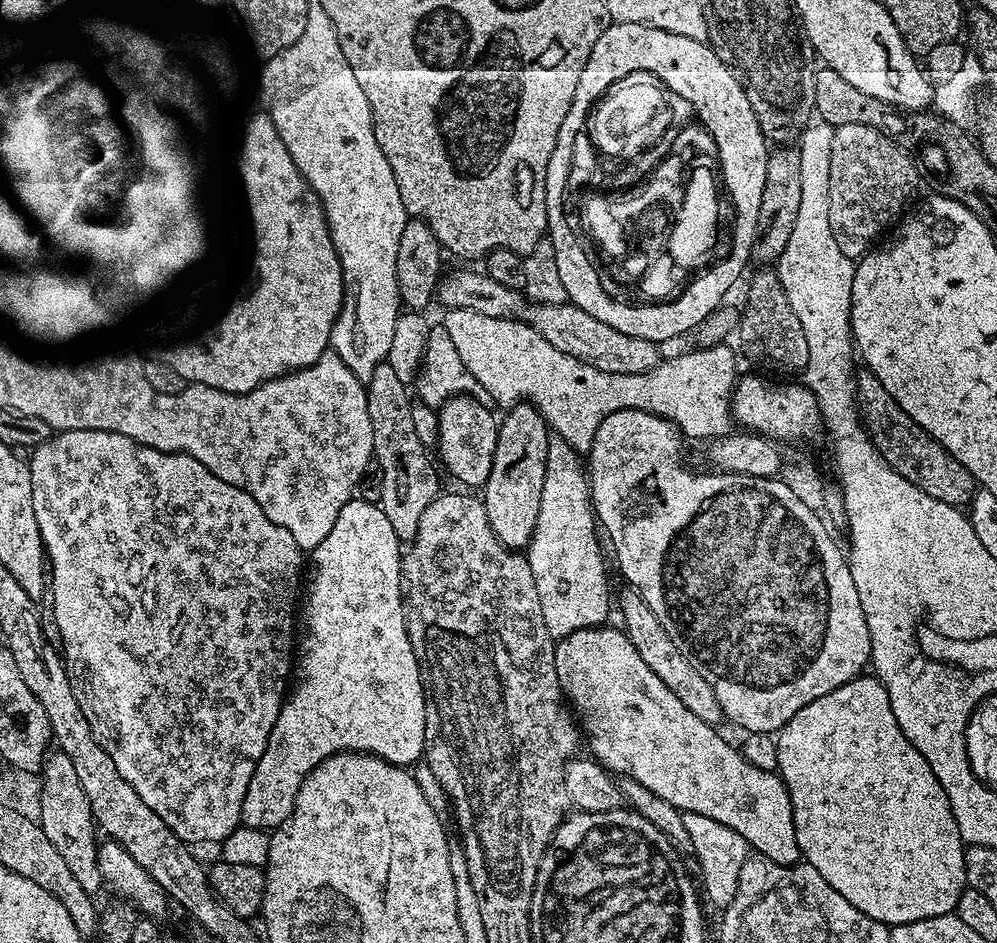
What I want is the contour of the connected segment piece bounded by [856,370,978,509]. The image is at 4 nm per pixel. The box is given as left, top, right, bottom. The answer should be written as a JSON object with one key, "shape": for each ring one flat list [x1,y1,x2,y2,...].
{"shape":[[867,370,859,373,856,396,862,405,864,431,885,462,899,476,906,478,906,482,914,482,914,486,926,490,930,498,938,498,938,502,946,502,958,509,971,505,978,485,970,474,968,465,958,462,958,458,954,458,935,438,926,434,926,430,922,430,922,426,918,426,918,422,914,422,914,418,910,418,910,414,906,414,906,410,902,410,894,398,890,398,875,374]]}

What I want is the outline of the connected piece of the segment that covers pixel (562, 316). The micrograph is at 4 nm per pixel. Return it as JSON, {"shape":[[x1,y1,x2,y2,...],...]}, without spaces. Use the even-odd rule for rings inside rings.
{"shape":[[571,302,548,304,546,340,556,350,570,354,606,374,644,375,645,372,656,367,660,361,660,354,658,354,660,350,656,344,651,343,648,339,634,338,633,335,614,330,612,326,607,326,606,322,591,317,590,314]]}

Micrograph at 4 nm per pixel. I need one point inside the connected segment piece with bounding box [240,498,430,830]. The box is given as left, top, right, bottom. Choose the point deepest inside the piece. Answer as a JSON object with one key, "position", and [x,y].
{"position":[359,687]}

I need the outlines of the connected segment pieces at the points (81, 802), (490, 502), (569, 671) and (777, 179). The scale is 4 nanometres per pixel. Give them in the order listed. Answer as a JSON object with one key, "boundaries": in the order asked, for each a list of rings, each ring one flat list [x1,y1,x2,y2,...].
{"boundaries":[[[62,751,51,753,45,761,42,770,42,792,41,792,41,814,38,819,40,828,46,834,46,838,57,847,58,854,65,859,66,866,82,885,82,890,86,890,88,895,97,895,97,891,104,886,99,866,100,838,98,835,98,825,93,818,93,810,90,809,90,800,86,797,86,792,82,789,82,784,75,773,73,760]],[[529,402,507,411,499,423,497,446,489,478,482,487,482,503,491,528,508,548,520,550,532,539,538,522,539,499,545,490,546,454,552,442,547,420]],[[608,627,577,628,569,631,565,635,568,637,556,645,556,669,561,693,577,713,584,712,585,724,582,728,587,735,588,732,592,735,595,759,613,773,624,772,620,774,626,774,627,779,646,786,646,790,658,794,658,798,666,798,670,806,683,813,706,814,706,818,714,818,714,822,730,826,734,834,742,834,742,838,746,838,753,853,765,860,779,864,797,863,801,854,794,830,792,803,787,796,788,787,779,775,751,765,741,749,736,744,727,744,713,725,702,722,702,718,694,718,694,714,678,702,666,682,662,682,662,678,658,678,646,662,642,662,642,654,638,654,627,633,619,627]],[[782,146,778,152,773,151,769,155,766,166,766,181,762,190,762,205,758,212,758,235,752,244,752,257,755,263,769,265,781,259,786,246,789,244,790,235,794,230,794,222,797,221,799,203,802,202,802,178,800,151,794,146]]]}

